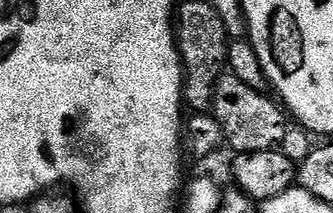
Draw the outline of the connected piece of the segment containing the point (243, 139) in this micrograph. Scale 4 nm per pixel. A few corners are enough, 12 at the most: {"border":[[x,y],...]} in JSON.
{"border":[[232,72],[210,113],[233,154],[283,146],[290,117]]}

